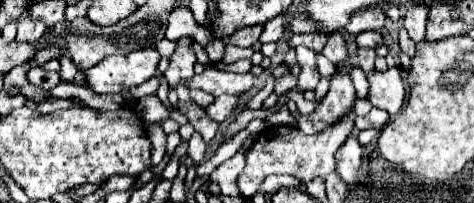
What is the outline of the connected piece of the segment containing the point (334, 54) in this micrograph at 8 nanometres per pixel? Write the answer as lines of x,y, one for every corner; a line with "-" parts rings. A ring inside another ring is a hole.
333,32
329,36
329,40
327,40
327,44
325,44
325,48
323,48
321,54
327,56
333,64
345,62
347,56
349,56
349,50
347,50
347,42
345,42
343,34
341,32

